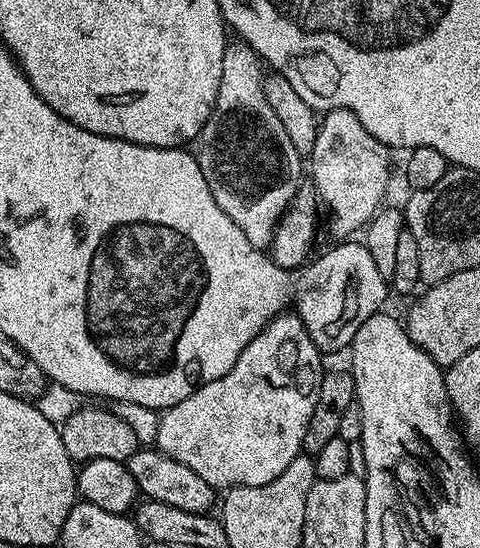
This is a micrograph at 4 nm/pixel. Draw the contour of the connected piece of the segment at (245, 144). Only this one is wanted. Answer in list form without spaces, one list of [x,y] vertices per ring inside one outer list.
[[[226,43],[223,50],[223,74],[219,78],[215,106],[195,141],[195,155],[199,170],[203,170],[203,178],[207,178],[207,190],[211,190],[211,198],[215,198],[219,210],[223,210],[223,214],[227,214],[227,218],[231,218],[231,222],[247,234],[247,242],[251,242],[251,246],[265,250],[272,245],[273,231],[303,183],[303,157],[297,153],[295,146],[291,146],[287,130],[283,130],[279,118],[275,118],[275,110],[271,110],[263,94],[265,76],[261,72],[261,57],[250,44],[236,43]]]

